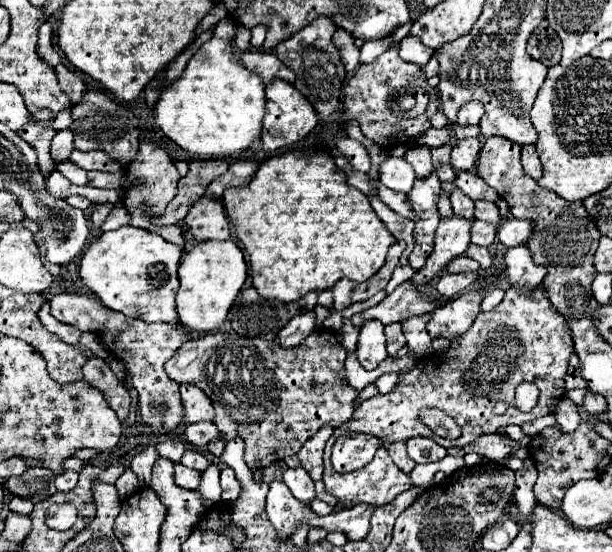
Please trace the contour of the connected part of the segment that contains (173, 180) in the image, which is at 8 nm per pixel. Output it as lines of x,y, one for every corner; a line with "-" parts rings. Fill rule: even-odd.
142,142
142,144
140,144
140,150
138,150
138,154
136,154
136,158
134,158
132,164
128,166
128,170
124,170
124,174
126,174
128,178
132,178
132,180
134,180
134,178
144,180
144,186
140,186
140,188
136,188
136,190
134,190
134,188
124,188
124,190
122,190
122,192
124,192
124,206
126,206
128,212
132,214
130,224
132,224
132,226
140,226
140,228
150,230
150,232
156,232
156,234
164,236
164,240
168,240
168,242
172,242
172,244
184,248
184,246
186,246
186,240
184,240
184,236
182,236
180,226
160,226
160,224
152,224
152,220
144,220
144,212
142,212
142,208
138,208
142,202
150,204
150,206
152,206
150,216
156,218
156,216
164,214
168,202
176,196
178,182
180,182
180,174
178,174
178,170
176,170
174,162
170,160
170,156
168,156
162,148
158,148
156,144
152,144
152,142

